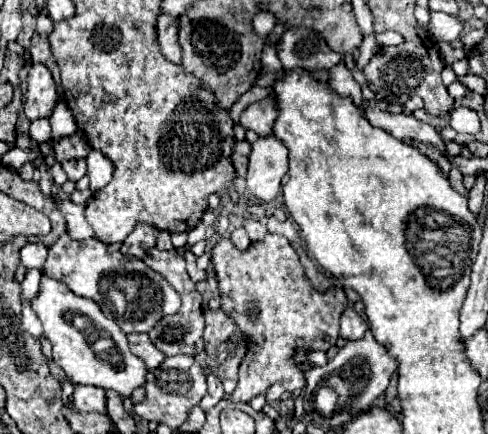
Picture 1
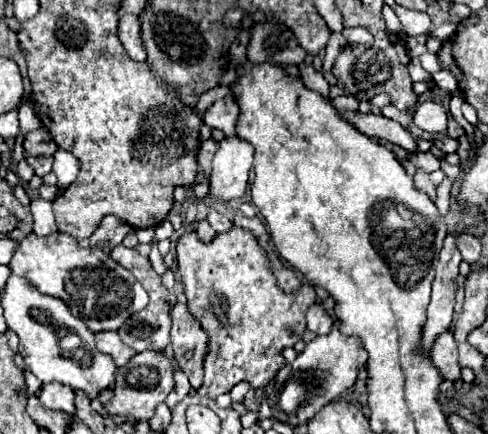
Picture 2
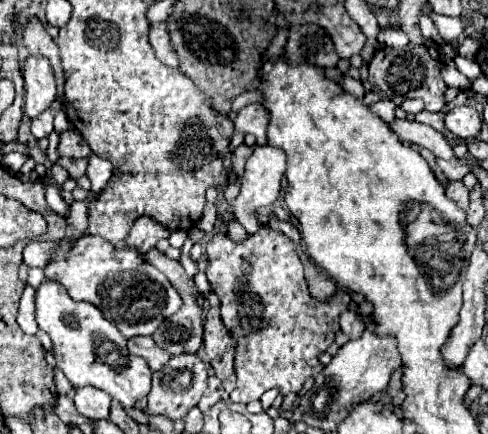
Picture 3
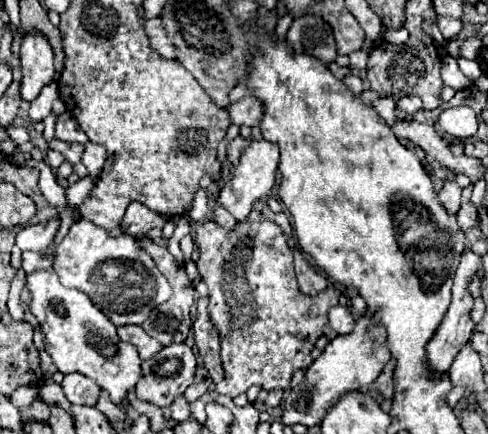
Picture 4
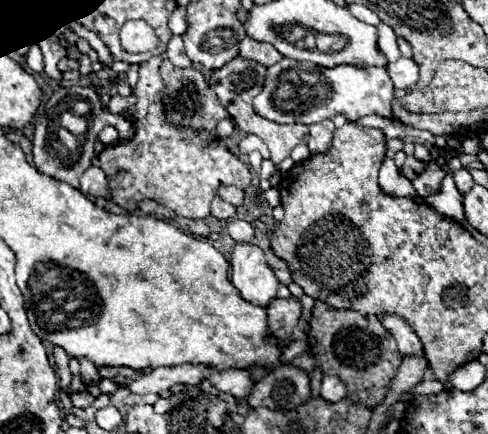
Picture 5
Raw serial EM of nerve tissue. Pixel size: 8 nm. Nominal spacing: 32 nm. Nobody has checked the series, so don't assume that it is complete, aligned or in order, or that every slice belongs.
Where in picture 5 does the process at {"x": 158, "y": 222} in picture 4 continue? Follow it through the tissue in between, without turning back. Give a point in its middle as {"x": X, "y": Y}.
{"x": 321, "y": 133}

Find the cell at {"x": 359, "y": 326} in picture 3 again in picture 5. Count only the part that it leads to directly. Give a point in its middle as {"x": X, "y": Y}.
{"x": 93, "y": 183}

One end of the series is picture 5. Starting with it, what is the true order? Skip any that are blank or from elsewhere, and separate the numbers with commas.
5, 1, 2, 3, 4

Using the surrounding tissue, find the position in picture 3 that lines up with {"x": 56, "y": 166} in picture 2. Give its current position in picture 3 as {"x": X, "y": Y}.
{"x": 89, "y": 170}

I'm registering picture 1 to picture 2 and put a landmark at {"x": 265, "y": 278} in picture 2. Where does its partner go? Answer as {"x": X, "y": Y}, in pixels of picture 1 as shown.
{"x": 298, "y": 282}

